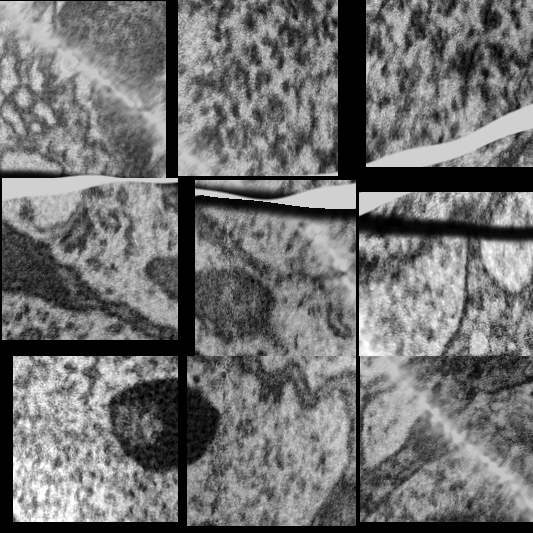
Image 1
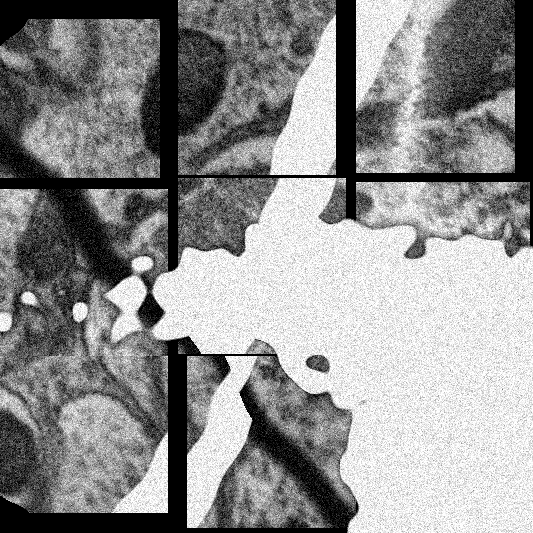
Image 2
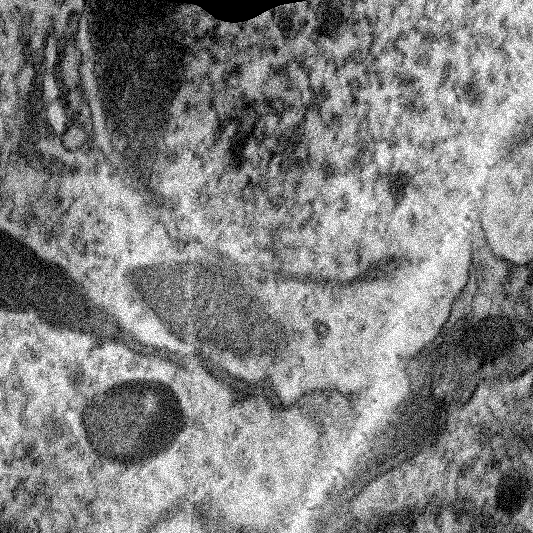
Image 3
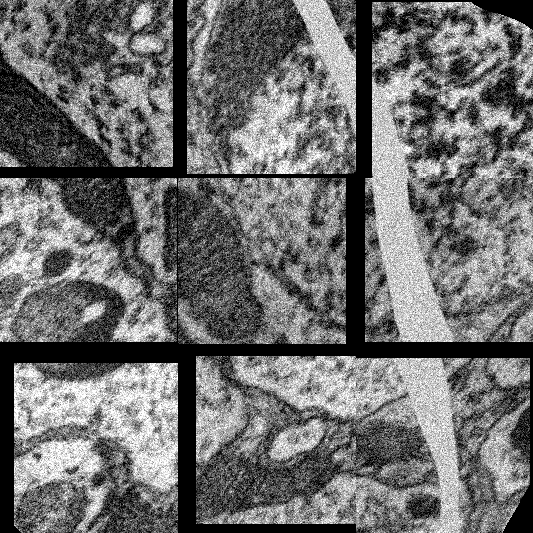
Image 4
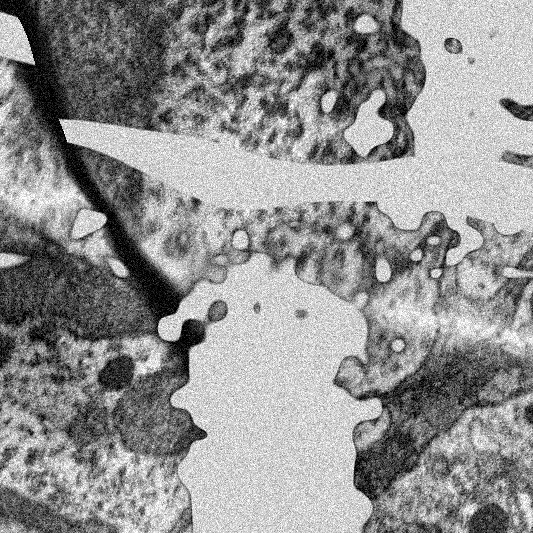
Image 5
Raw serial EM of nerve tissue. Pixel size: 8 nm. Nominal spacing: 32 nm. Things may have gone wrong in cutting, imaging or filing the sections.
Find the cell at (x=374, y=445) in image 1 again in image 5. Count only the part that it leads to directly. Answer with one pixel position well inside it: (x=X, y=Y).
(x=362, y=436)

